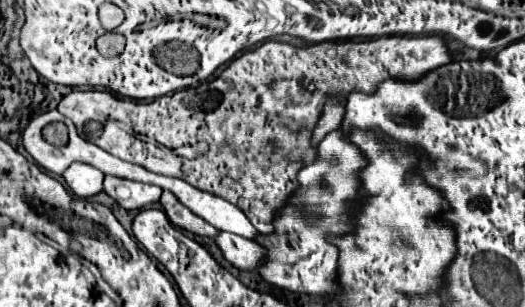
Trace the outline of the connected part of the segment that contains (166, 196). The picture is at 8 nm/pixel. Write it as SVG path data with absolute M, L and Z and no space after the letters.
M163 191L159 201L163 205L163 211L169 215L169 221L175 227L181 227L181 229L185 229L185 231L189 231L193 235L211 237L211 239L219 233L211 223L205 223L205 219L193 215L185 205L181 205L179 199L171 191Z

